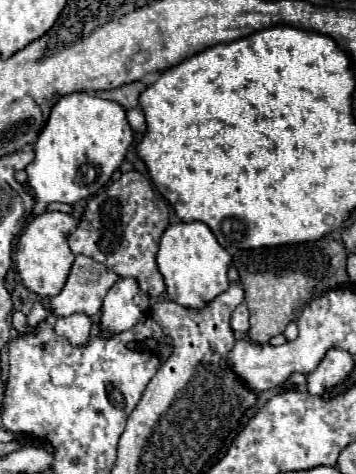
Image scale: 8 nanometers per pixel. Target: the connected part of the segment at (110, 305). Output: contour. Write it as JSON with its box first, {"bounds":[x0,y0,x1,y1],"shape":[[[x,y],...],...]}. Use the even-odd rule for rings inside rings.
{"bounds":[100,277,150,335],"shape":[[[120,277],[104,297],[100,327],[102,335],[114,335],[132,329],[148,313],[150,297],[140,289],[134,277]]]}

